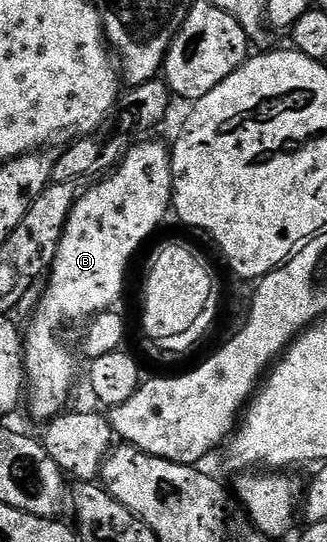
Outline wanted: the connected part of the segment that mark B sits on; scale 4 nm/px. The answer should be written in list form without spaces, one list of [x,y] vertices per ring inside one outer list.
[[[137,143],[125,155],[125,160],[121,163],[121,168],[118,169],[114,175],[106,177],[102,183],[94,185],[90,191],[82,190],[77,196],[77,201],[71,213],[67,217],[67,225],[63,229],[63,237],[59,241],[59,249],[55,253],[55,261],[53,266],[47,272],[47,280],[49,284],[45,287],[45,292],[41,295],[41,304],[37,307],[37,312],[33,315],[33,320],[29,323],[29,328],[24,328],[23,331],[23,358],[25,361],[25,381],[27,384],[27,407],[29,403],[29,411],[35,418],[41,419],[40,421],[48,421],[54,419],[55,416],[62,414],[70,406],[69,394],[73,391],[73,382],[77,379],[77,363],[73,360],[73,355],[69,352],[67,344],[61,340],[61,326],[64,323],[77,323],[88,321],[95,315],[100,315],[101,312],[116,308],[117,302],[121,299],[121,294],[125,291],[125,274],[129,271],[129,262],[133,259],[133,254],[140,249],[141,243],[145,243],[153,235],[153,230],[160,225],[165,219],[165,214],[170,214],[171,204],[173,202],[173,157],[168,146],[165,147],[161,143]]]

